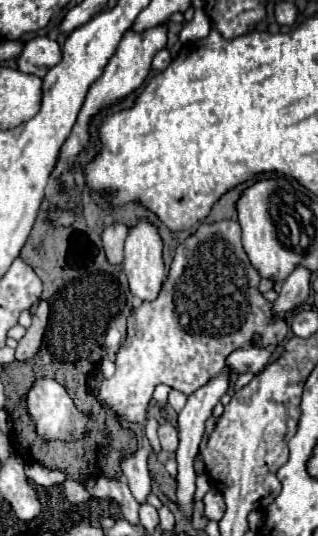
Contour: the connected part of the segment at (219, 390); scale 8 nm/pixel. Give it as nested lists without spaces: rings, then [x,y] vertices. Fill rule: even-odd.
[[[228,368],[222,370],[220,376],[216,376],[216,380],[210,380],[206,386],[198,388],[194,394],[188,396],[188,402],[184,406],[184,410],[178,414],[178,424],[176,424],[176,430],[178,430],[178,438],[180,438],[180,446],[176,450],[176,462],[178,462],[178,476],[176,476],[176,484],[178,484],[178,490],[176,490],[176,504],[180,508],[180,512],[184,514],[186,520],[192,518],[192,506],[194,506],[194,482],[196,482],[196,472],[194,472],[194,458],[198,454],[198,446],[202,442],[202,436],[204,436],[204,422],[206,418],[210,416],[212,408],[218,404],[218,400],[226,394],[228,390]]]

